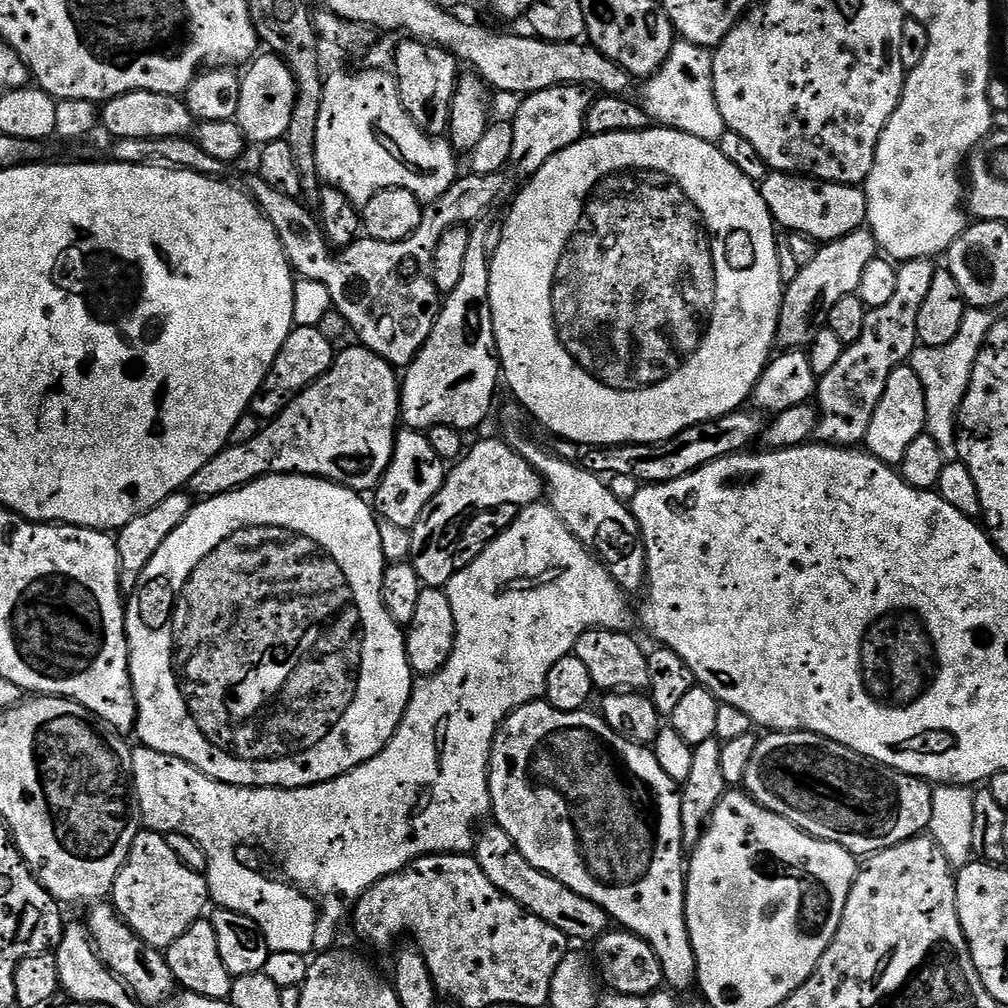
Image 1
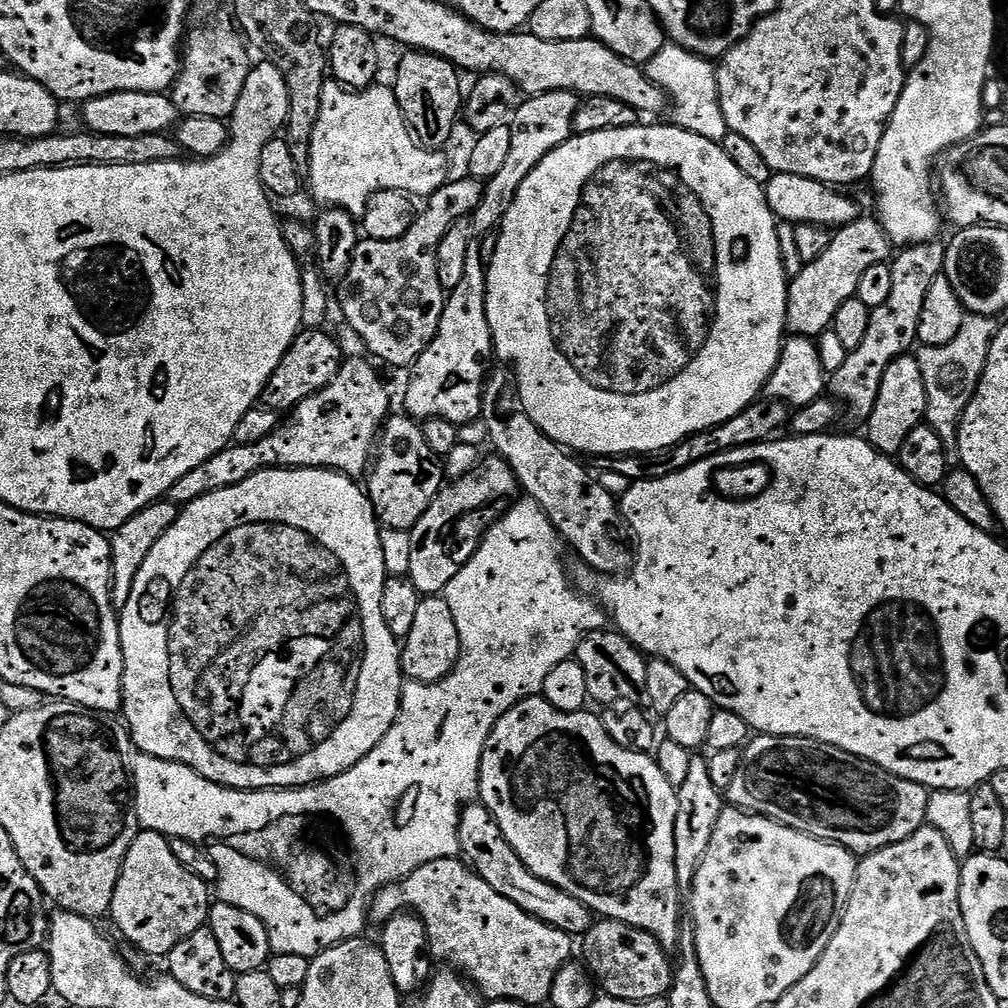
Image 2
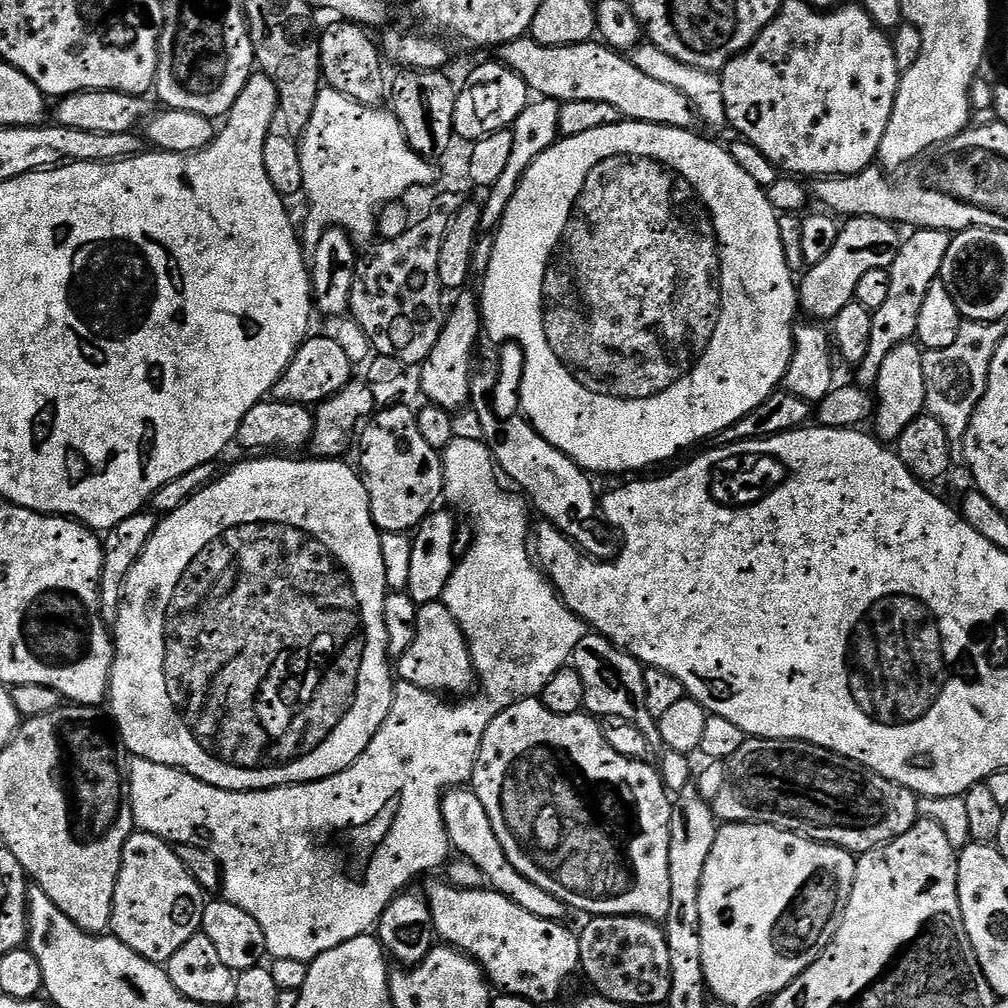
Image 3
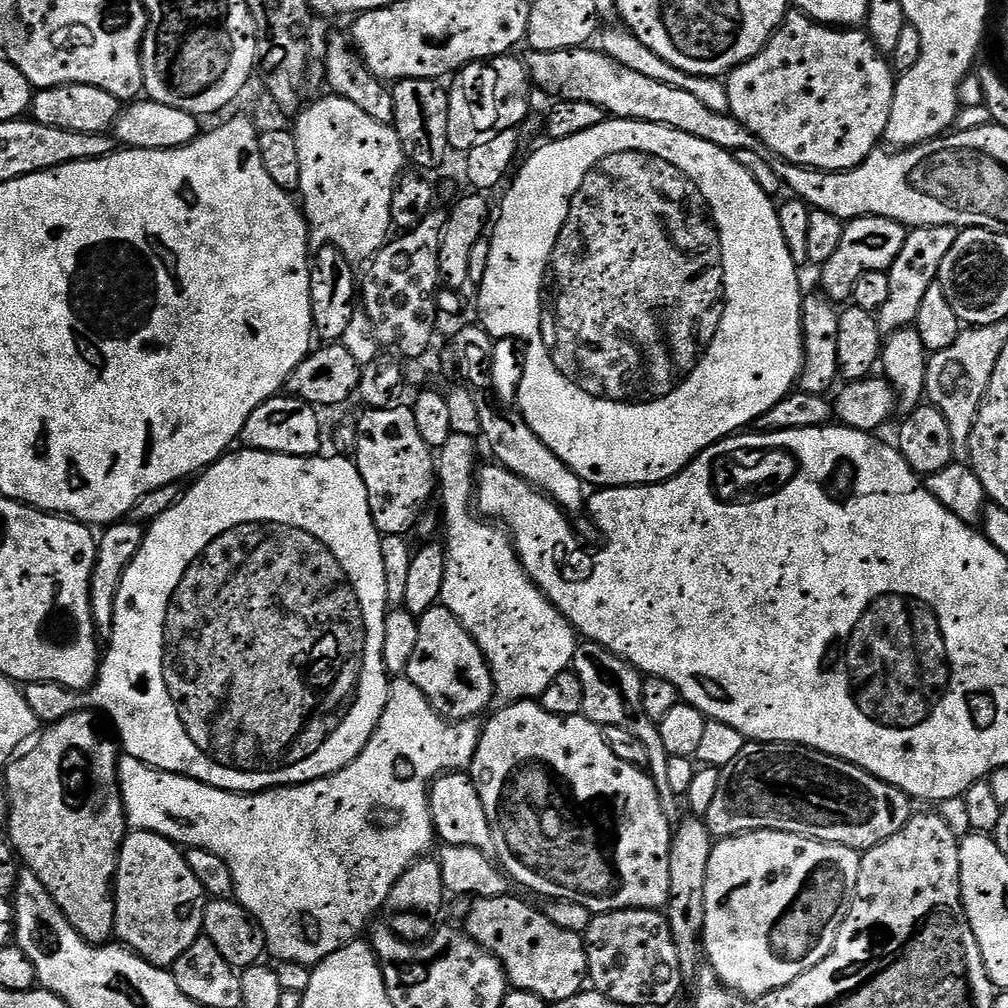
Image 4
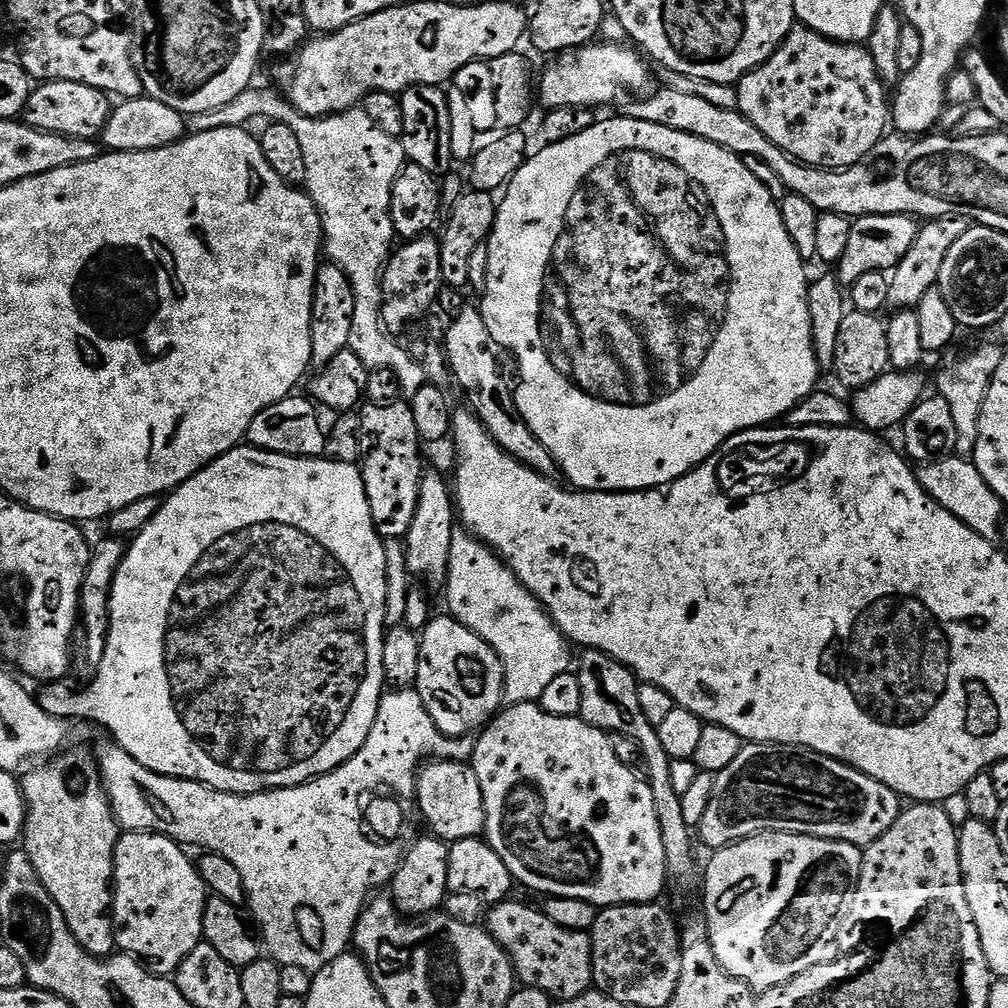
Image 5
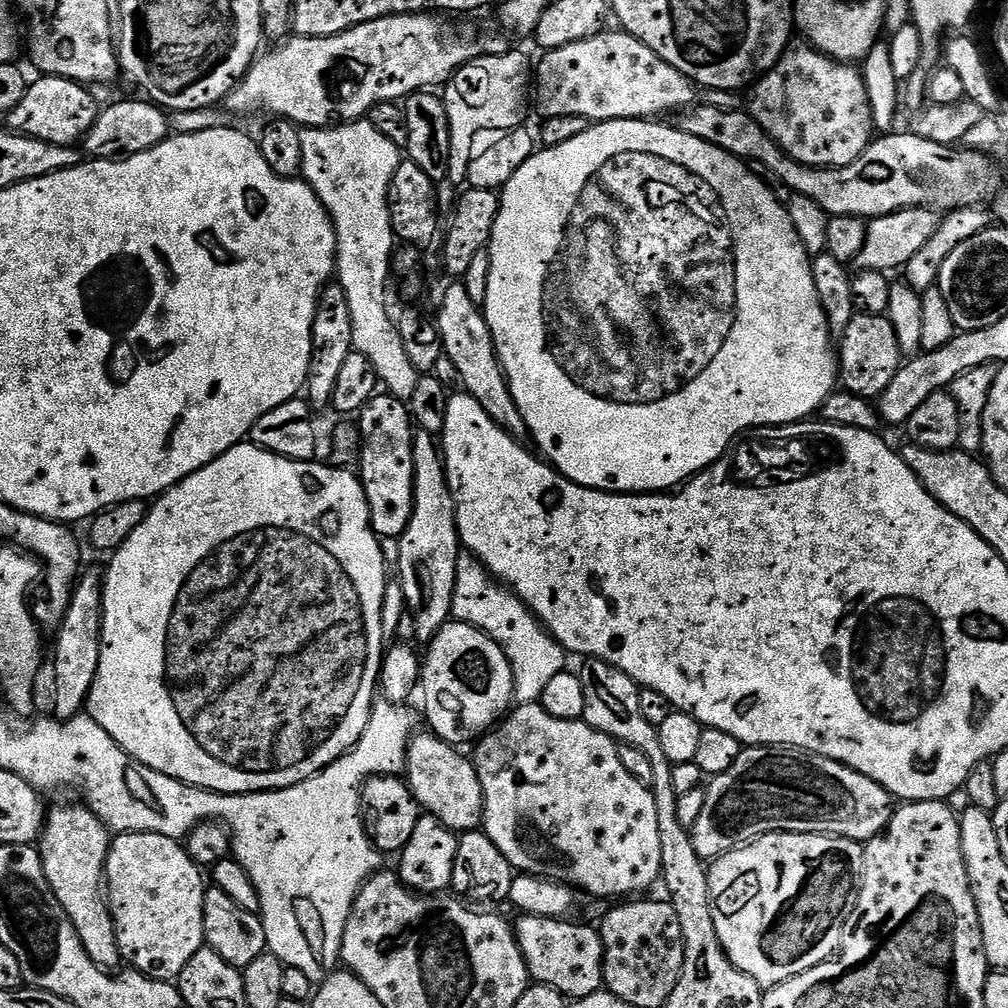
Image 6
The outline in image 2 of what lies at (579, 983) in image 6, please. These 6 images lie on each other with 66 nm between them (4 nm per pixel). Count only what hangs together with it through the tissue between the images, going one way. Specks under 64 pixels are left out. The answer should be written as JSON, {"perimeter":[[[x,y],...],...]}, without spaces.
{"perimeter":[[[463,859],[435,860],[410,874],[396,884],[387,884],[372,898],[370,916],[373,921],[383,922],[399,912],[411,912],[424,921],[428,931],[428,946],[433,957],[449,960],[457,973],[463,974],[474,985],[485,1001],[517,1000],[526,1006],[549,1003],[555,975],[564,964],[573,959],[573,937],[562,930],[534,918],[522,910],[510,898],[502,898],[490,882],[473,872]]]}

